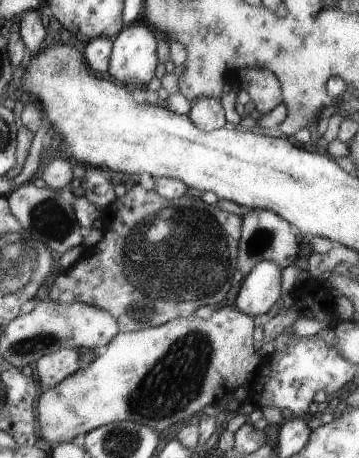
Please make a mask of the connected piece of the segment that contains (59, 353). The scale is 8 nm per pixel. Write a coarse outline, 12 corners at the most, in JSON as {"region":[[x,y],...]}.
{"region":[[60,348],[38,359],[43,391],[81,369],[75,349]]}

